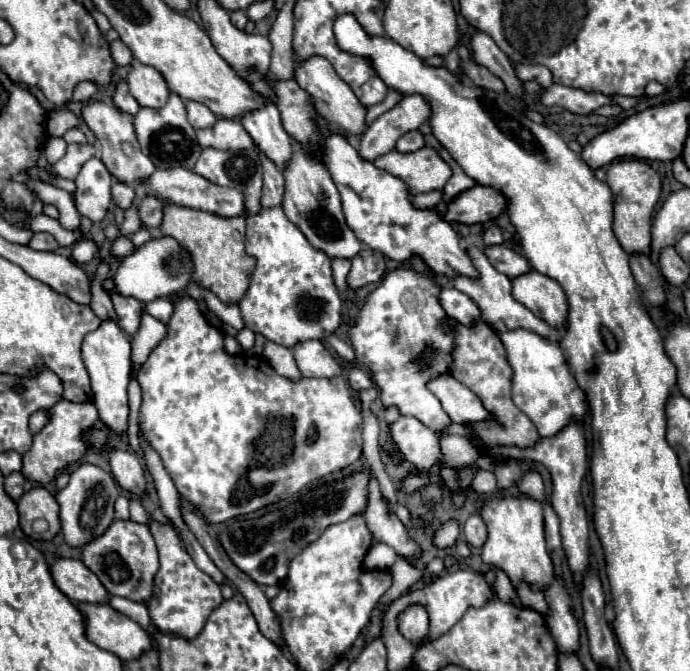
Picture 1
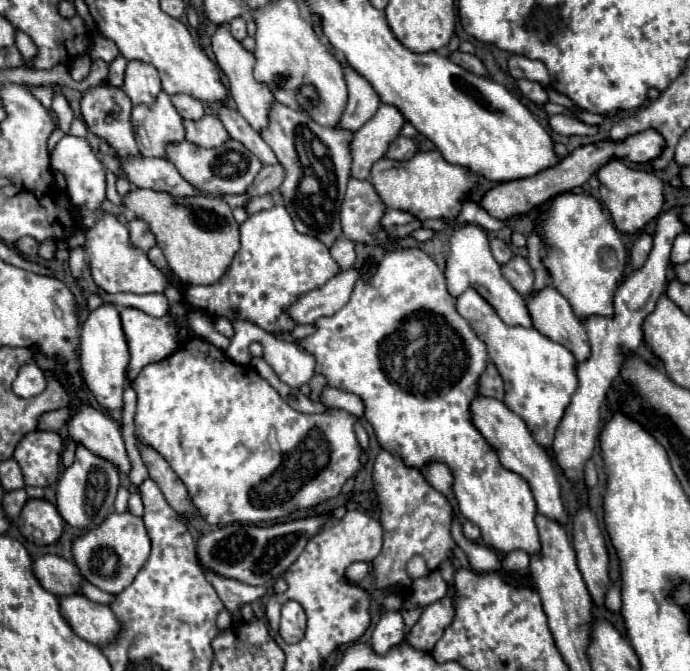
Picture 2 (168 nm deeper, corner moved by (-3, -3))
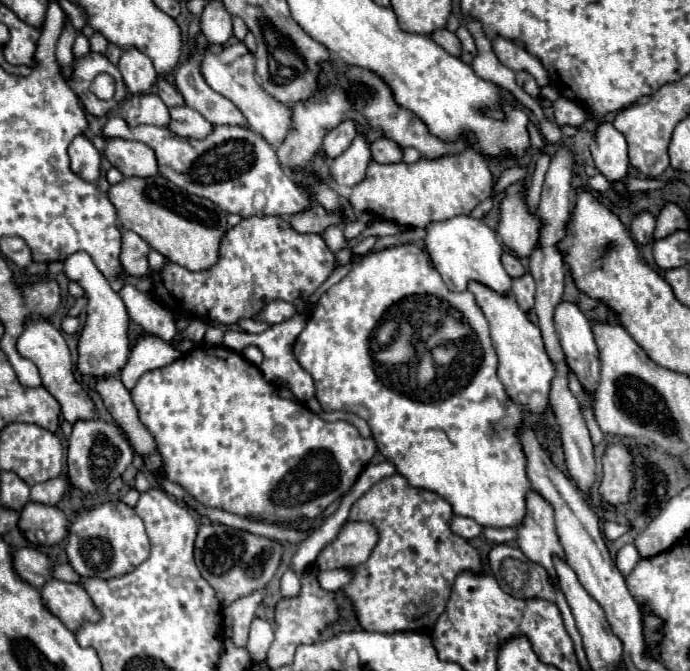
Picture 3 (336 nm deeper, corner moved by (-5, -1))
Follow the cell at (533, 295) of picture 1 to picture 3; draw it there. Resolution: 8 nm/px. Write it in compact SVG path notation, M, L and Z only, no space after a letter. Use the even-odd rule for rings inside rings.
M561 302L555 308L555 330L567 356L569 370L591 396L599 384L601 364L589 318L575 304Z

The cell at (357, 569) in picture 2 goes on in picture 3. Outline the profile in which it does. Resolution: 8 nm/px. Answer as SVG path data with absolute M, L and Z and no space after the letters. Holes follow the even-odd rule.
M335 568L335 570L317 570L315 574L319 586L327 592L337 592L339 588L343 588L349 580L351 580L351 572L343 570L343 568Z

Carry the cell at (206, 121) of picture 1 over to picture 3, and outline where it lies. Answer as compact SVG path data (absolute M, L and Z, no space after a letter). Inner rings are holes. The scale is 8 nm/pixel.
M159 76L157 78L157 82L155 82L155 92L157 92L157 96L171 108L171 106L181 106L181 104L185 104L185 100L183 100L183 96L175 90L175 86L173 84L169 84L163 76Z

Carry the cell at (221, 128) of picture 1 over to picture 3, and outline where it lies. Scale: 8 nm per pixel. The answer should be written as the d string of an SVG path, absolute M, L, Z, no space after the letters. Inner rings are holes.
M189 106L169 108L171 124L167 126L171 132L183 138L205 138L211 132L211 122L207 122L199 112Z

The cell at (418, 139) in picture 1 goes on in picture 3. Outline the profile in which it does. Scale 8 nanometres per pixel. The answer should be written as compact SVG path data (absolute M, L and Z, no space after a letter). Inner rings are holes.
M379 138L371 144L371 156L379 164L393 164L401 160L401 148L387 138Z

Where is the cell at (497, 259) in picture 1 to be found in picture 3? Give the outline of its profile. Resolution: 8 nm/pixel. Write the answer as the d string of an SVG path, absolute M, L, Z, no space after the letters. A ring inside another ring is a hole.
M525 274L525 276L521 276L521 278L515 278L511 290L513 290L513 296L517 298L519 308L521 308L523 312L533 310L533 300L535 300L535 280L533 280L531 274Z

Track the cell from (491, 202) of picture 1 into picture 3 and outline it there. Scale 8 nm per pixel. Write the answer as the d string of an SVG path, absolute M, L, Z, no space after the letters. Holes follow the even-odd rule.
M369 236L352 248L352 255L361 257L372 250L378 237Z

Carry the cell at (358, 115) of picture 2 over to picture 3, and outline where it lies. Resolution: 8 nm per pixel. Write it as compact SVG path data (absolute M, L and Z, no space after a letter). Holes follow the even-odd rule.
M345 120L343 124L339 124L331 132L327 132L319 150L323 152L323 156L327 156L327 160L333 160L335 156L341 156L349 148L353 138L355 138L355 122Z

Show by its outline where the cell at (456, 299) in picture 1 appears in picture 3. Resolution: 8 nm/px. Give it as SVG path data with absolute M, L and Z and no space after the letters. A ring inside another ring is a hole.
M469 282L469 290L475 294L477 304L489 322L491 340L499 358L497 376L503 382L507 394L525 410L545 412L549 408L549 390L551 390L551 380L555 376L555 364L549 360L543 348L541 330L519 308L511 292L499 294L481 282Z

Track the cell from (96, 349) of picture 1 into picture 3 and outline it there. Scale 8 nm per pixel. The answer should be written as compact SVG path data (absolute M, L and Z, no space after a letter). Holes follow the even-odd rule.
M87 252L71 254L63 262L63 272L69 280L77 282L85 290L85 298L87 298L87 322L79 340L77 370L81 374L95 376L95 378L107 374L119 374L129 358L129 338L127 338L129 316L121 296L111 288L109 280L97 270L91 256L87 256Z

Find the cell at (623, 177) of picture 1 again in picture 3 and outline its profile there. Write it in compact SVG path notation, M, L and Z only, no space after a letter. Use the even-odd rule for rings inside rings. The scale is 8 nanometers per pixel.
M599 120L589 148L597 170L615 184L617 192L625 192L625 184L621 180L627 176L629 160L623 134L609 120Z

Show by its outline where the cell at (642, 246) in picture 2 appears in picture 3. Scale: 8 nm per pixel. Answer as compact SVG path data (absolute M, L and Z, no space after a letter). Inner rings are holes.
M639 212L633 218L629 230L639 244L651 244L653 242L653 230L655 230L655 216L651 212Z

